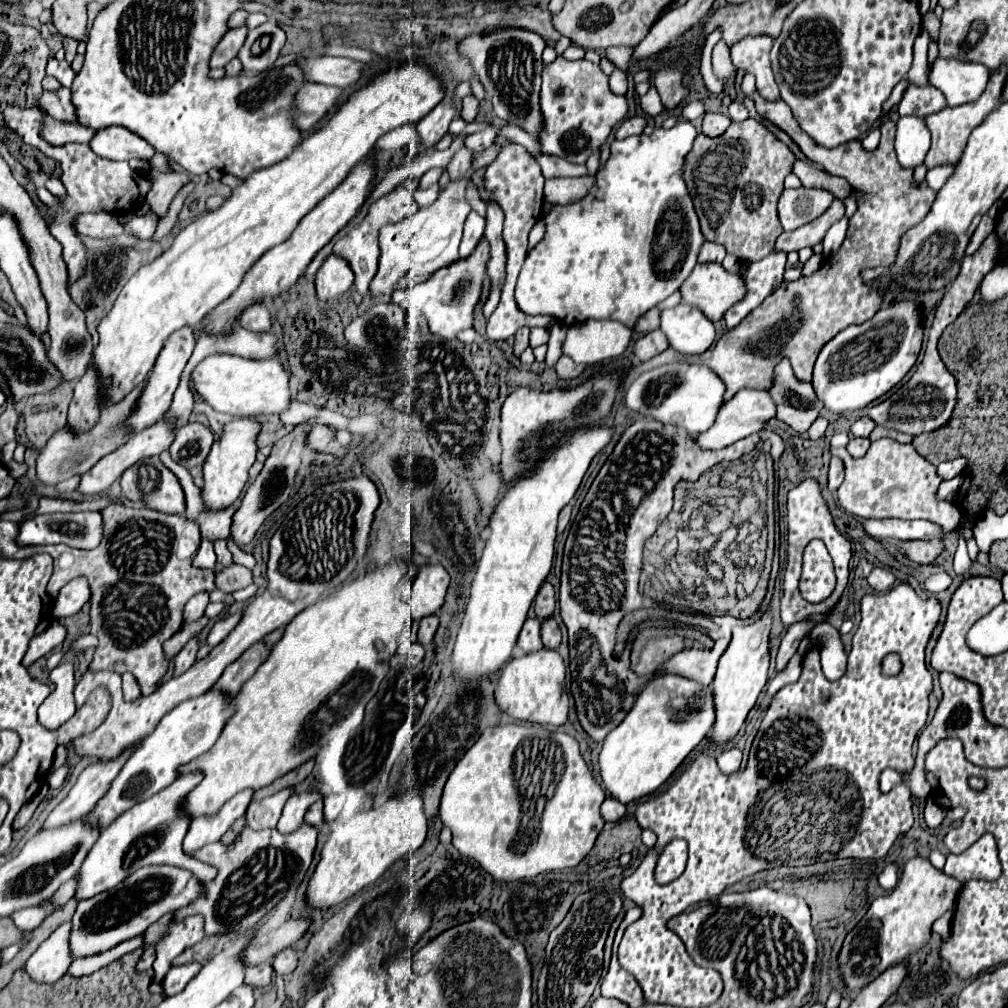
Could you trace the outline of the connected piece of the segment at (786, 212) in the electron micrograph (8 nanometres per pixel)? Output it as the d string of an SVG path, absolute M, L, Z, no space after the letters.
M786 189L778 203L780 223L784 231L794 231L820 217L830 203L832 195L822 189Z

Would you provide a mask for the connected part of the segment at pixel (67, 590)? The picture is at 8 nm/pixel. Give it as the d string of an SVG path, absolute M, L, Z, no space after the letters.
M84 577L72 579L70 583L66 583L60 589L60 595L56 599L56 617L68 617L68 615L76 615L84 603L90 599L90 587L88 581Z

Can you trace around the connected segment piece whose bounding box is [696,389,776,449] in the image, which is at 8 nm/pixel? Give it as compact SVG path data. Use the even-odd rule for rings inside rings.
M742 389L736 393L736 397L732 397L728 403L722 405L716 423L708 431L700 433L696 437L696 441L702 449L724 449L724 447L728 447L728 445L732 445L732 443L736 443L736 441L740 441L752 433L762 431L764 425L774 417L776 417L776 403L772 401L768 391Z

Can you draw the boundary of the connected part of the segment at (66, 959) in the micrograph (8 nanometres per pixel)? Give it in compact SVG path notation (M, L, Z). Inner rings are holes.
M72 923L60 925L26 961L26 971L34 981L54 983L58 981L72 963L72 953L68 949L68 933Z

